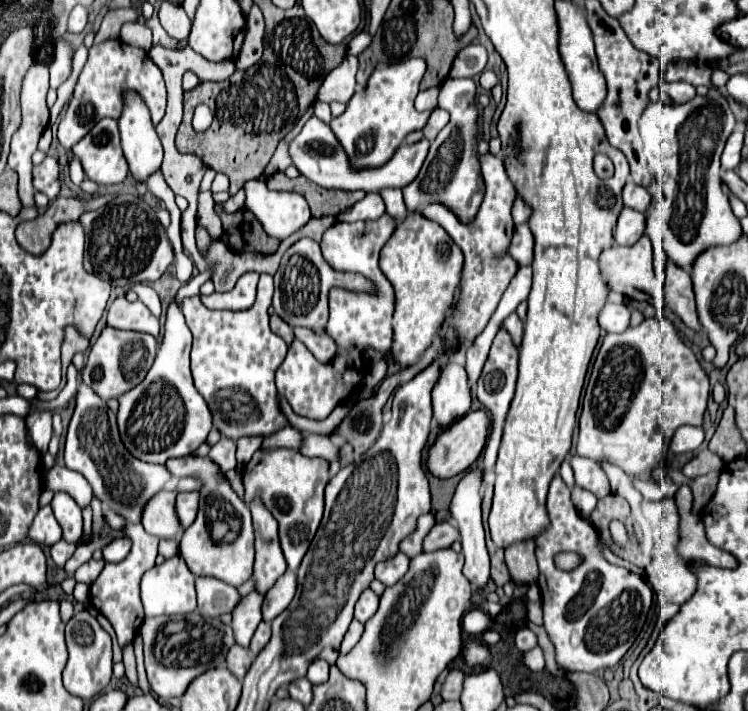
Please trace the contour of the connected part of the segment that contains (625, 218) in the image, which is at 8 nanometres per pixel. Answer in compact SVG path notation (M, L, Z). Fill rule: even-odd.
M622 209L614 225L614 243L616 245L634 245L644 235L646 215L634 209Z

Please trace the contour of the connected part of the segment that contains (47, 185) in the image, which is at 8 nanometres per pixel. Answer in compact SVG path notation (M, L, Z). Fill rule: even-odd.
M46 157L40 165L36 165L32 169L32 185L36 191L44 193L48 199L56 199L60 191L58 161L52 157Z

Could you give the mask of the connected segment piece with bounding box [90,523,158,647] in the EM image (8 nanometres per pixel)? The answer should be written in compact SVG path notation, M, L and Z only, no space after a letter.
M130 523L130 525L126 525L124 531L132 539L132 549L130 549L128 557L120 563L106 563L100 577L90 585L92 605L112 623L112 627L118 635L118 643L122 647L134 639L134 635L138 633L138 629L144 621L144 609L140 603L140 579L148 569L154 567L154 559L158 555L158 537L148 535L140 523L136 523L136 525Z

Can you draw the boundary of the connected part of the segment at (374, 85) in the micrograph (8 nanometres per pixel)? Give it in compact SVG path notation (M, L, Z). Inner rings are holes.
M406 59L406 63L378 67L378 71L374 71L374 75L368 79L364 97L356 93L348 101L346 111L330 121L330 129L346 151L348 161L354 169L382 167L382 163L386 163L394 155L394 151L410 131L424 129L426 119L432 111L418 112L414 109L414 99L418 95L418 85L424 71L426 63L422 63L422 59Z

